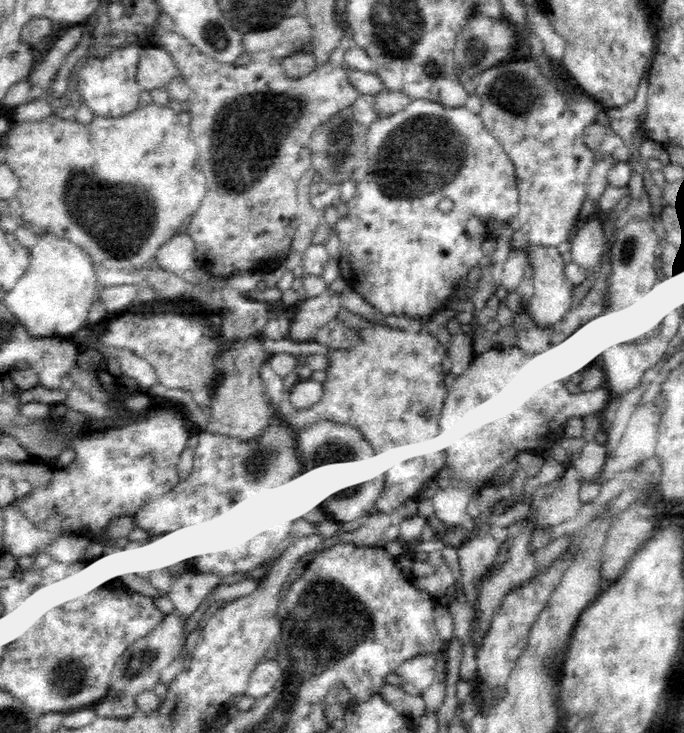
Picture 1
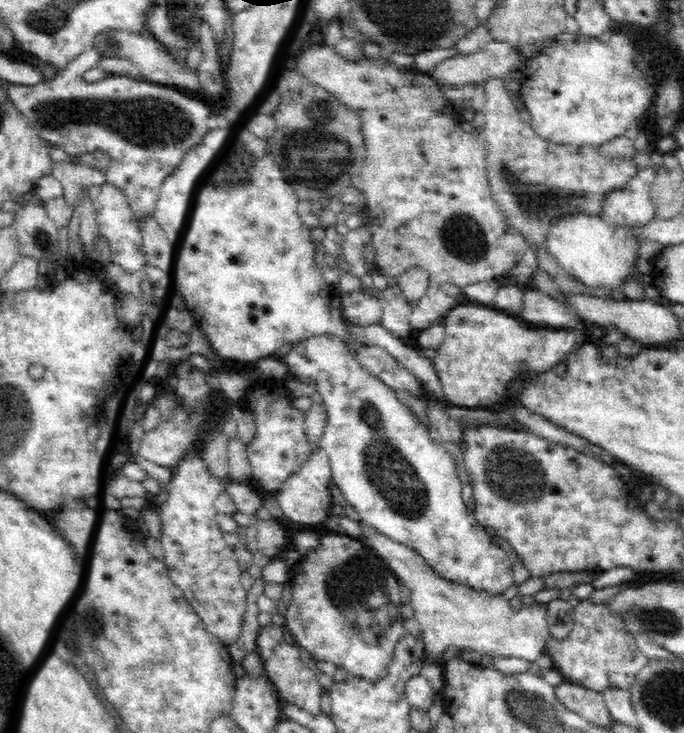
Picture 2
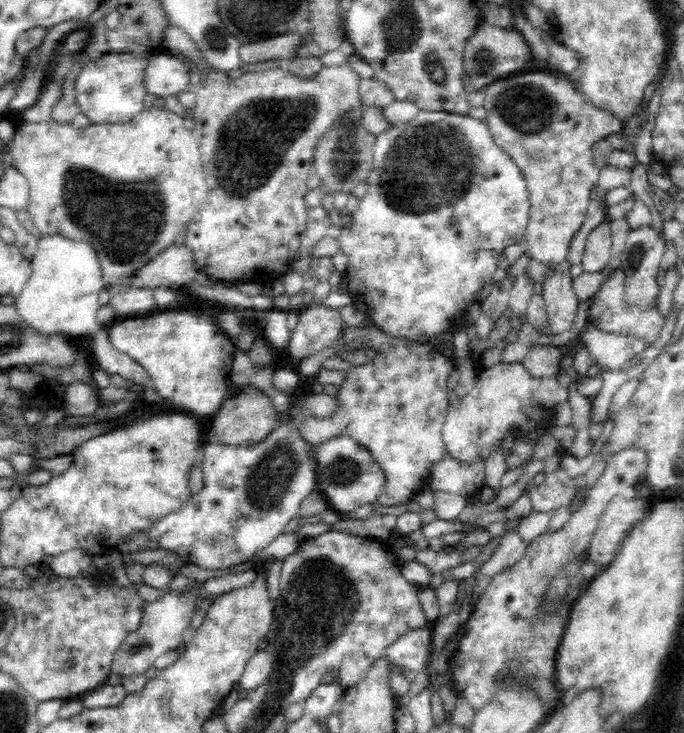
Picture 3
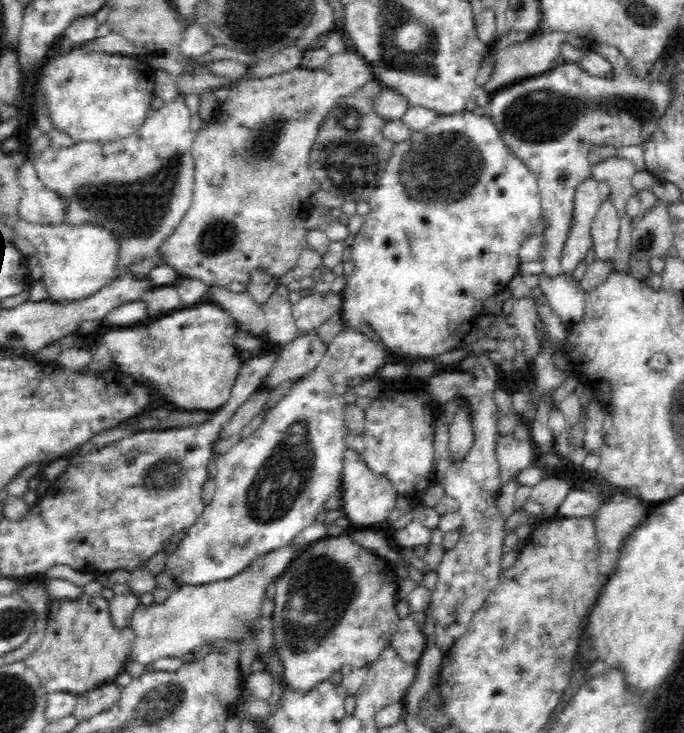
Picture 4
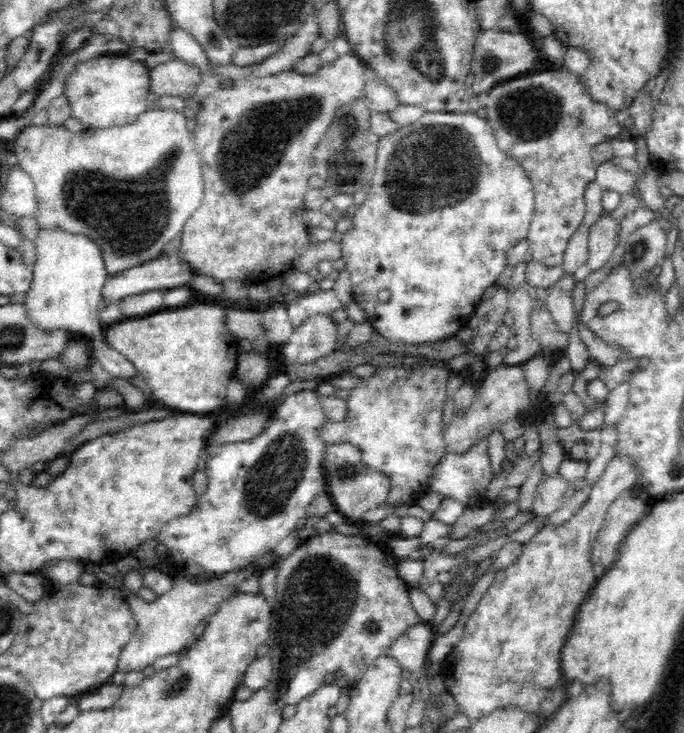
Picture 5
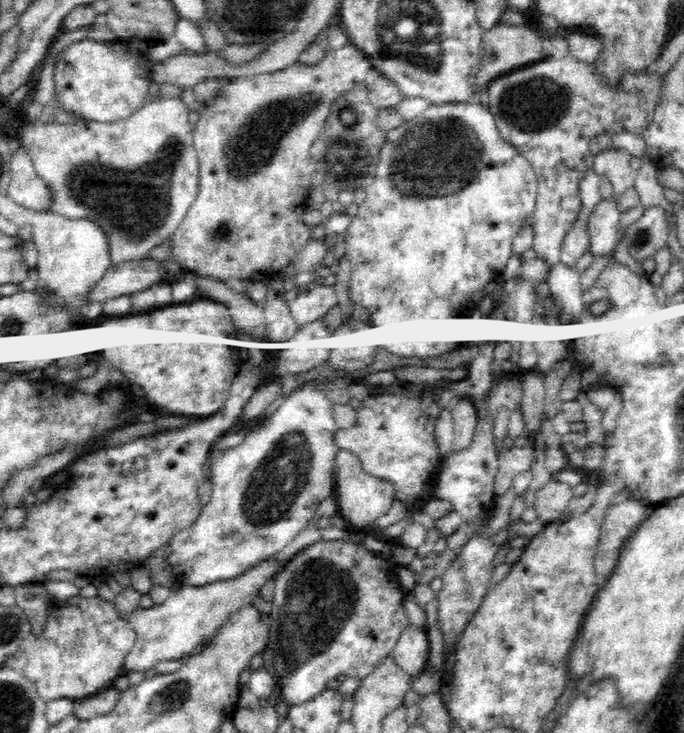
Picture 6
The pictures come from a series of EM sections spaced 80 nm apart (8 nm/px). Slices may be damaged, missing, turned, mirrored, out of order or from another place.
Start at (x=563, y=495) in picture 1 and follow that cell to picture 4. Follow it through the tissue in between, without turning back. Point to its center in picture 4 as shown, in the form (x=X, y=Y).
(x=550, y=493)

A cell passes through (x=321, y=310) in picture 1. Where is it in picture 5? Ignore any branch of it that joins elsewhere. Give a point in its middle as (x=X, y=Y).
(x=316, y=338)

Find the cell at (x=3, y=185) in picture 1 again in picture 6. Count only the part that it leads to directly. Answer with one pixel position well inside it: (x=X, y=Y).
(x=27, y=190)

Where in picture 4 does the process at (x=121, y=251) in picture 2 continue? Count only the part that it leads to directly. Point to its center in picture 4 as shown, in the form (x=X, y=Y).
(x=587, y=201)

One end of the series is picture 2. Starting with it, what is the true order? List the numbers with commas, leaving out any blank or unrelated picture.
2, 4, 6, 5, 3, 1

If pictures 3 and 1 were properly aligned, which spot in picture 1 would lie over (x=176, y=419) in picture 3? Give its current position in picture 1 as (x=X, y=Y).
(x=171, y=410)

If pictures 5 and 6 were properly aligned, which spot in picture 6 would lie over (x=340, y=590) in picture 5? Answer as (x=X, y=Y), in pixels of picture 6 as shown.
(x=340, y=595)

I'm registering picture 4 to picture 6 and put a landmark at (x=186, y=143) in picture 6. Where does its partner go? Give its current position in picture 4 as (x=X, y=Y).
(x=186, y=150)

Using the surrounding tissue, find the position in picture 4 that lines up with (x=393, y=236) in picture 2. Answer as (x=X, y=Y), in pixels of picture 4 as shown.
(x=283, y=239)

